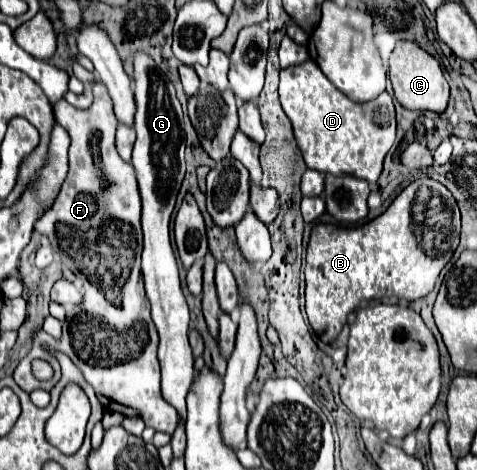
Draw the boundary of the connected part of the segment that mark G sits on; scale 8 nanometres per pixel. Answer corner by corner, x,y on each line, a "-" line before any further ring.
133,53
133,97
135,117
133,127
137,141
133,145
133,169
141,193
141,225
143,225
143,277
145,291
151,301
151,319
159,333
159,363
161,363
161,393
163,399
173,405
185,421
185,397
197,377
195,357
187,339
189,333
189,309
181,291
179,269
169,239
169,221
185,175
185,131
183,111
175,95
173,83
159,71
153,57
147,53

